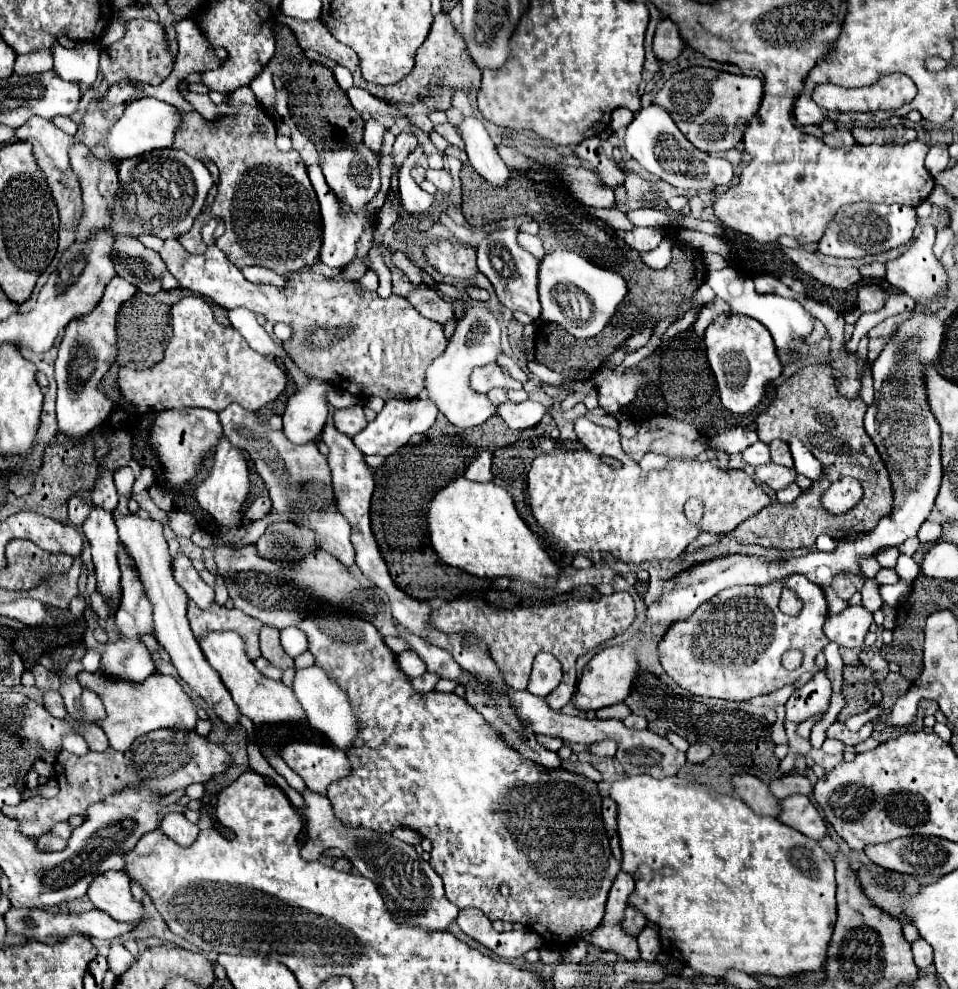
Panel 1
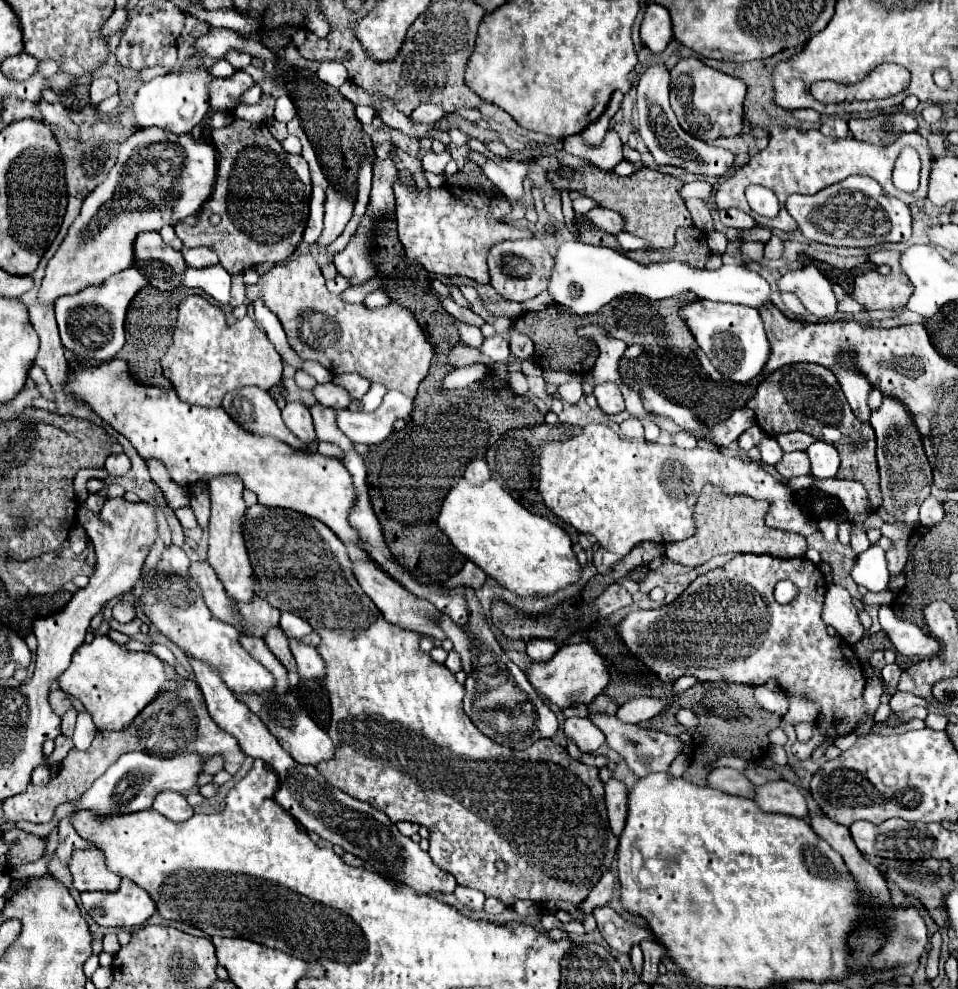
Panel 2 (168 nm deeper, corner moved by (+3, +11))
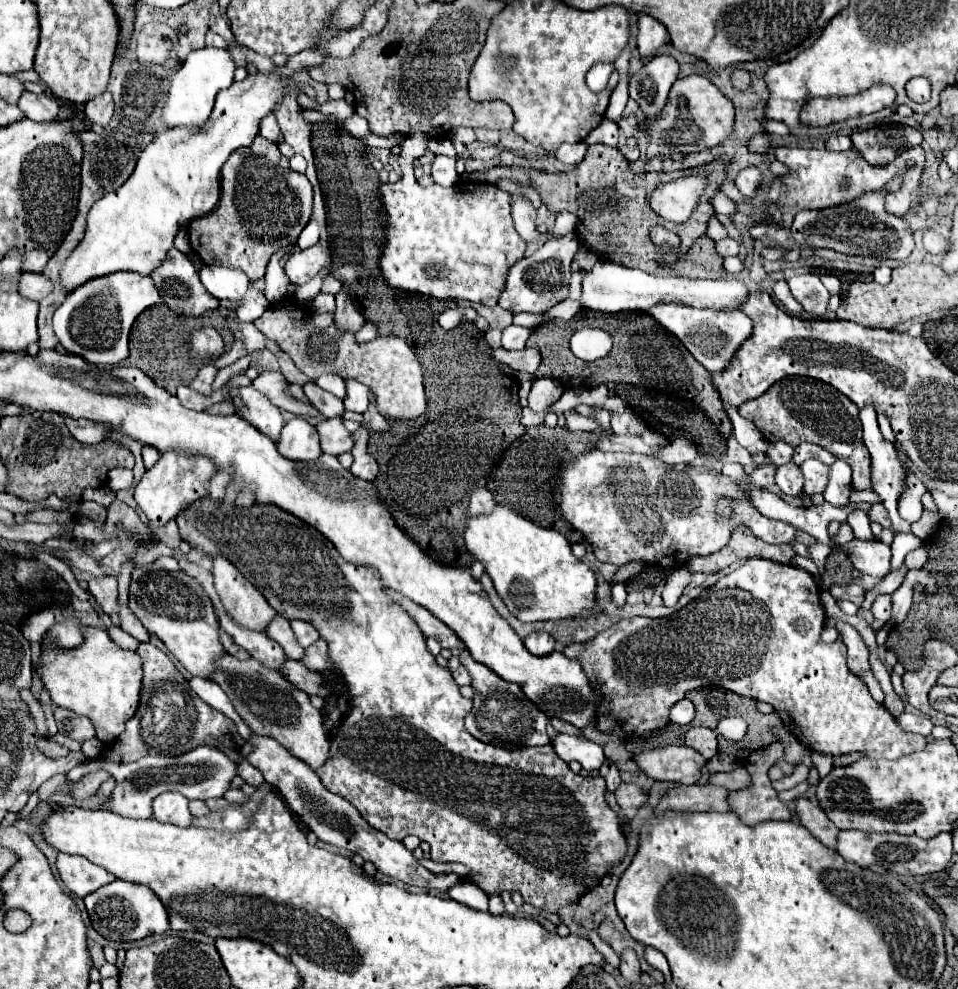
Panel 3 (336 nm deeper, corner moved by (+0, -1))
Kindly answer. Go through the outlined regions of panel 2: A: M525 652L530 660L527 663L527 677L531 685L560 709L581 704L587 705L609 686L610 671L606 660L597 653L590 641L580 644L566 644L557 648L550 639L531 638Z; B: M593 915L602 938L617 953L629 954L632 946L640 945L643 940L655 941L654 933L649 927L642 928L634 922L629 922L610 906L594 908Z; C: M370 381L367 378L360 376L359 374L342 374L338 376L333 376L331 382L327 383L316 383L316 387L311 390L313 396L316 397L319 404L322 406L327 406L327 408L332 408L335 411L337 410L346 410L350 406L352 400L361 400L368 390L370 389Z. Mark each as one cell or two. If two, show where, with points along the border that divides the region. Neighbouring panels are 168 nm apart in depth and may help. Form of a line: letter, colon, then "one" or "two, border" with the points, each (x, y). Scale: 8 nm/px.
A: two, border (559, 649), (547, 661), (530, 662)
B: one
C: two, border (331, 381), (343, 387), (353, 399)

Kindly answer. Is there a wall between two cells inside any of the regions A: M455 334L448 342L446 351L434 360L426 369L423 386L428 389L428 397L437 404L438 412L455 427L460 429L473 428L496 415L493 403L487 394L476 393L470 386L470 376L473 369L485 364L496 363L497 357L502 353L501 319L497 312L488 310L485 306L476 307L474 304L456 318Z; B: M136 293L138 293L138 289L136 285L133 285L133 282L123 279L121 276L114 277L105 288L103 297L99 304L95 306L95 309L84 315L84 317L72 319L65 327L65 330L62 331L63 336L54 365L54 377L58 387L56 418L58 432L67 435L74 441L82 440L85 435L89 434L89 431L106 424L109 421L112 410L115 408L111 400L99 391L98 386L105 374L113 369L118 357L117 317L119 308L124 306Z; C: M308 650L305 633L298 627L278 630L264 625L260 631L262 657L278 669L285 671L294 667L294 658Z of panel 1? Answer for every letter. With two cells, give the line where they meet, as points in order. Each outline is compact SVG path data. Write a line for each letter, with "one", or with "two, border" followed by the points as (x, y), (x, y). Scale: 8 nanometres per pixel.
A: one
B: one
C: two, border (280, 630), (279, 639), (282, 649), (293, 658)

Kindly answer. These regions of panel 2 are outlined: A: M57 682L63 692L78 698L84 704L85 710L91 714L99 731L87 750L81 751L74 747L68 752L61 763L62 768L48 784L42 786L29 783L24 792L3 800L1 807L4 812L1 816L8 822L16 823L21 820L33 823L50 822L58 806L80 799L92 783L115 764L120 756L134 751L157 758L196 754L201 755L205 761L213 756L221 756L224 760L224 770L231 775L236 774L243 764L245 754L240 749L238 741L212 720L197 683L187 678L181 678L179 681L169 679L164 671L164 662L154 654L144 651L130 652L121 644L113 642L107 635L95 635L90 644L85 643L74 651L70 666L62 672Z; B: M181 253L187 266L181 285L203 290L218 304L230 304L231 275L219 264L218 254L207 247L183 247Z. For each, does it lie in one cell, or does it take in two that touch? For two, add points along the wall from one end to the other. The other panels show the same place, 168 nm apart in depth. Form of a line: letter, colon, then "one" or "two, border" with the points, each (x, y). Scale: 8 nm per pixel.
A: two, border (169, 679), (168, 688), (149, 703), (128, 725), (118, 731), (99, 731)
B: two, border (218, 264), (203, 268), (187, 268)

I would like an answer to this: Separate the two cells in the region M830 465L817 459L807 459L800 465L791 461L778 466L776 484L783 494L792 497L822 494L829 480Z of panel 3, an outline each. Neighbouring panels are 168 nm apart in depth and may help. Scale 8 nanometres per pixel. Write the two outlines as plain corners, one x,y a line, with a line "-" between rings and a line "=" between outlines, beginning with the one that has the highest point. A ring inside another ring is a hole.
807,459
800,464
804,477
804,495
822,494
829,480
830,465
817,459
=
791,461
788,464
778,466
776,471
776,484
783,494
792,497
804,495
804,477
801,467

